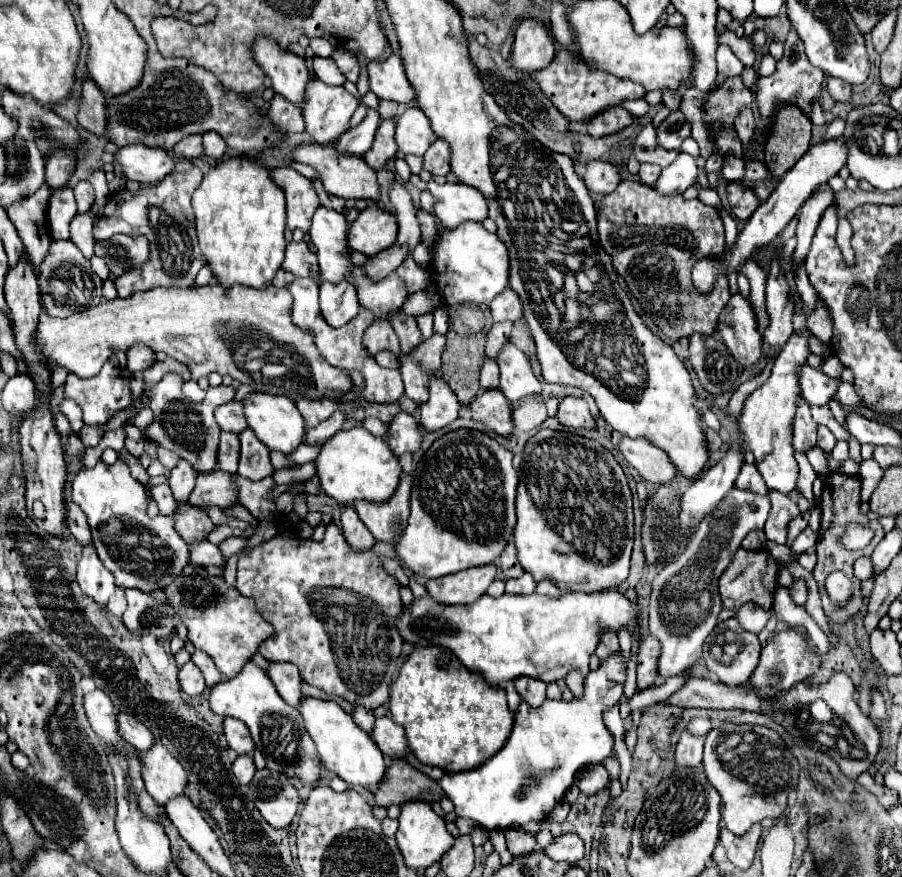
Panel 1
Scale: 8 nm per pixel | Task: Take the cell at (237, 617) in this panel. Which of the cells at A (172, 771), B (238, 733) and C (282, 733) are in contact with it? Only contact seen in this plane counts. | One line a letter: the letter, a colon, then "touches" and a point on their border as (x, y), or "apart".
A: apart
B: apart
C: touches (239, 672)

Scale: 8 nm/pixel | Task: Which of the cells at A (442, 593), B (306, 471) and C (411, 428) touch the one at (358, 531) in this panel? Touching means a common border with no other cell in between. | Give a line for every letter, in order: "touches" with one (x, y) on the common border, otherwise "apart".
A: apart
B: apart
C: apart

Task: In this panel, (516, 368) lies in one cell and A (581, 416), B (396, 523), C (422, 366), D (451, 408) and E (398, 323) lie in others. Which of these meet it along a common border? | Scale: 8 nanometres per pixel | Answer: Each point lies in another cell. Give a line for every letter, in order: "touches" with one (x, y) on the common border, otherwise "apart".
A: apart
B: apart
C: apart
D: apart
E: apart

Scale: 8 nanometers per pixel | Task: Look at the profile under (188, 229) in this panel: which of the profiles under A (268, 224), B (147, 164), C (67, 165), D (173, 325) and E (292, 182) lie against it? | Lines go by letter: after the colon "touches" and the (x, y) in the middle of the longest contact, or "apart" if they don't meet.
A: touches (194, 219)
B: touches (164, 178)
C: apart
D: touches (156, 287)
E: apart

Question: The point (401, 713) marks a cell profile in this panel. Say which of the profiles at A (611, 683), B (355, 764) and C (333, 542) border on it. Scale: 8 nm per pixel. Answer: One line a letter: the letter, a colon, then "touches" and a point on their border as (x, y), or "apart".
A: touches (491, 756)
B: apart
C: touches (392, 683)

